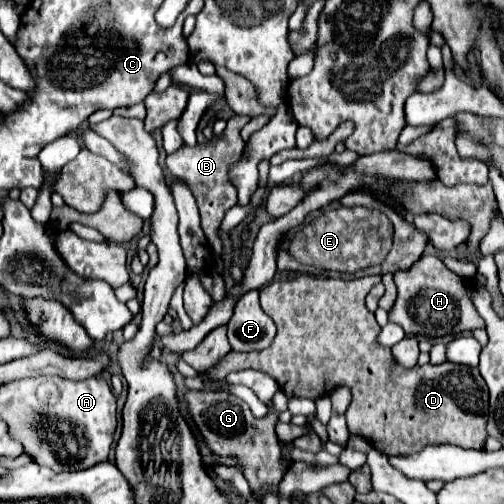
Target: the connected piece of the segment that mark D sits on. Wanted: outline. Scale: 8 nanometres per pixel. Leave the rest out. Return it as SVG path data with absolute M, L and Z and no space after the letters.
M296 274L290 280L274 280L260 290L260 304L278 326L276 338L270 348L256 352L228 352L216 368L204 372L214 380L224 380L226 374L254 368L270 374L288 398L320 398L326 390L348 386L352 404L348 406L346 420L352 434L366 438L376 450L386 456L406 456L408 442L456 442L462 448L484 448L486 420L488 420L488 388L478 368L442 362L438 366L424 364L414 368L400 368L388 346L378 344L380 326L372 312L366 308L366 296L380 282L380 276L364 276L358 280L334 280L324 276Z

